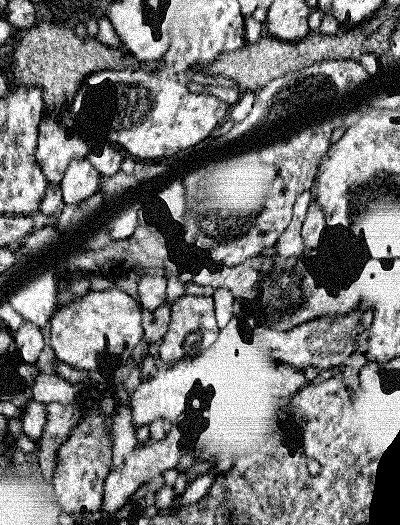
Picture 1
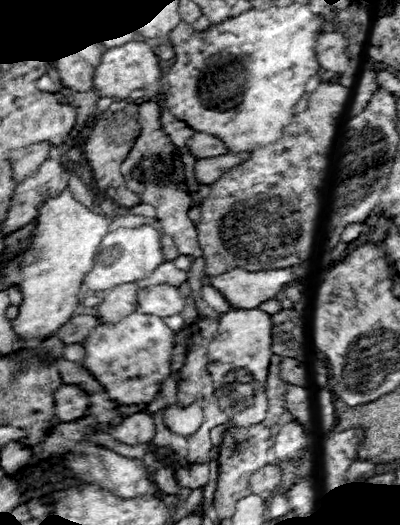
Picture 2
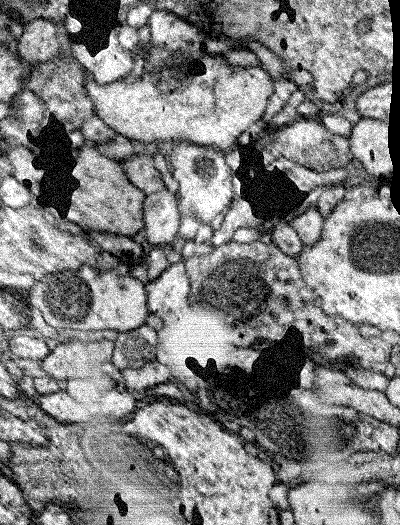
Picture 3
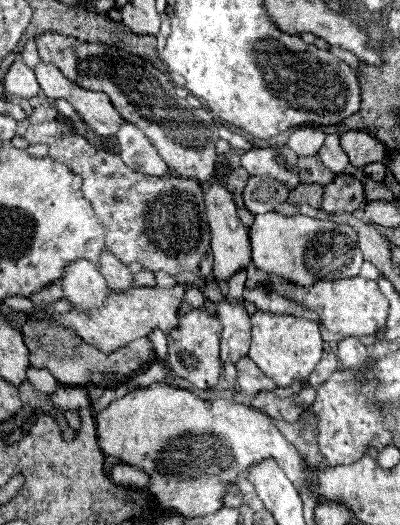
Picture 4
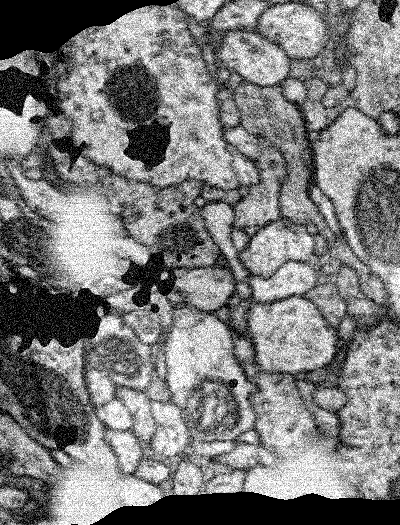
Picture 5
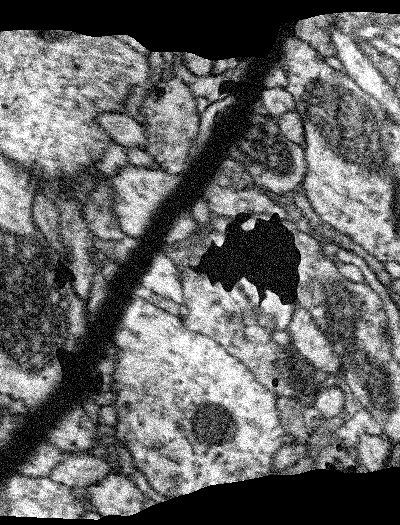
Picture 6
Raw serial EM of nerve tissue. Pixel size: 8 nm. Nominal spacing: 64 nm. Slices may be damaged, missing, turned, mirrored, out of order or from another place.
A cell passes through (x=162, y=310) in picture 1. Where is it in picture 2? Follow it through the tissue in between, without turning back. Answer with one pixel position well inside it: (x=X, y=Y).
(x=119, y=300)

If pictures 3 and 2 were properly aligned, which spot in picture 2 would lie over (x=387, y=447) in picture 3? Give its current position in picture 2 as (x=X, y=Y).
(x=391, y=97)

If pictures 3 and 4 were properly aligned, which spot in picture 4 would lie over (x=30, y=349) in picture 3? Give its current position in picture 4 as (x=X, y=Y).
(x=377, y=209)

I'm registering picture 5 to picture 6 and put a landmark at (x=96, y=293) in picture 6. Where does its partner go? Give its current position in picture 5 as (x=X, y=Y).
(x=330, y=232)

